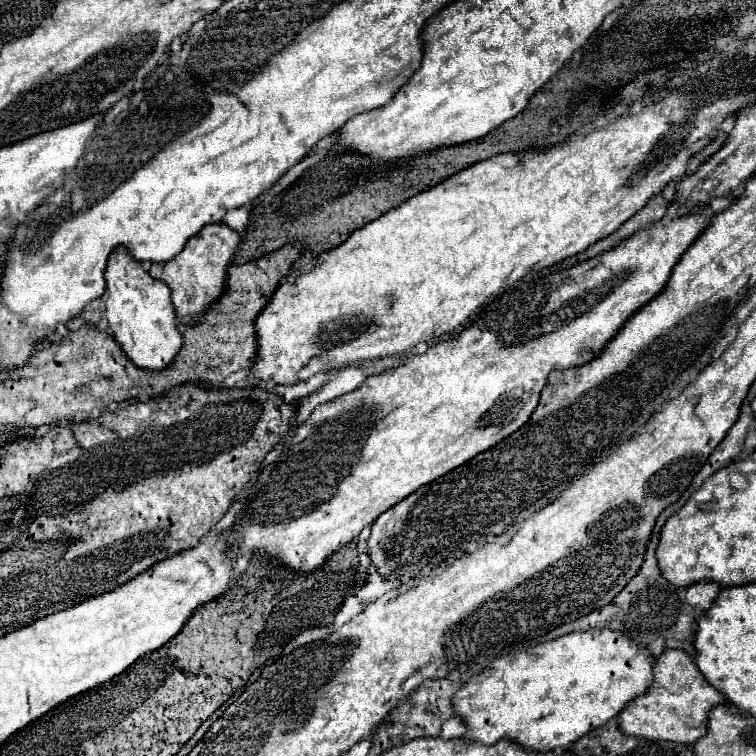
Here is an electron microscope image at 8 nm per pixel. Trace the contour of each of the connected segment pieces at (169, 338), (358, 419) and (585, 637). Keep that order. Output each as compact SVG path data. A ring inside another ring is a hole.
M118 246L110 254L104 278L108 292L106 318L126 356L130 356L130 360L134 360L140 368L166 368L182 346L170 288L164 282L154 280L124 246Z
M706 208L706 210L702 210L702 214L680 216L668 224L658 222L650 228L636 232L632 238L624 240L620 246L616 246L616 248L612 248L612 250L608 250L608 252L604 252L592 260L580 262L572 268L556 268L556 270L532 274L526 280L518 282L520 286L504 292L500 298L486 304L482 310L482 316L470 328L460 332L456 338L452 338L448 342L440 342L440 344L428 348L424 354L418 354L414 358L406 358L402 366L386 372L384 376L368 376L362 382L362 386L358 386L356 390L318 406L308 416L308 420L296 428L294 438L290 440L290 444L284 446L280 458L276 462L264 466L260 470L254 486L250 488L250 494L246 496L244 508L238 514L238 520L234 520L234 534L242 536L242 542L238 542L238 554L240 556L250 556L250 554L272 556L272 560L276 560L276 564L280 564L280 568L296 568L298 572L312 572L312 568L320 568L320 564L324 564L324 560L328 560L328 556L332 552L336 552L336 548L350 544L362 532L364 526L372 524L384 510L388 510L396 502L404 500L410 492L414 492L416 488L444 476L446 472L454 470L456 466L468 462L472 456L488 450L490 446L498 444L502 438L516 432L520 426L526 424L532 410L536 408L540 392L546 386L548 374L552 370L566 370L566 368L580 366L580 364L586 364L588 360L592 360L602 350L602 346L618 332L618 328L624 324L624 320L630 314L634 314L638 308L642 308L646 302L650 302L652 296L656 296L656 292L662 290L662 286L670 278L674 264L680 260L680 256L686 252L686 248L696 240L696 236L704 230L704 226L708 224L708 220L712 216L714 216L714 212L710 208Z
M608 628L572 632L562 638L496 658L489 667L472 676L466 684L462 684L462 688L458 688L458 692L454 692L452 708L466 724L466 732L462 736L464 740L496 744L498 740L508 738L530 752L568 750L580 736L606 724L632 698L640 696L650 686L652 658L654 656L648 650L632 644L630 638Z

